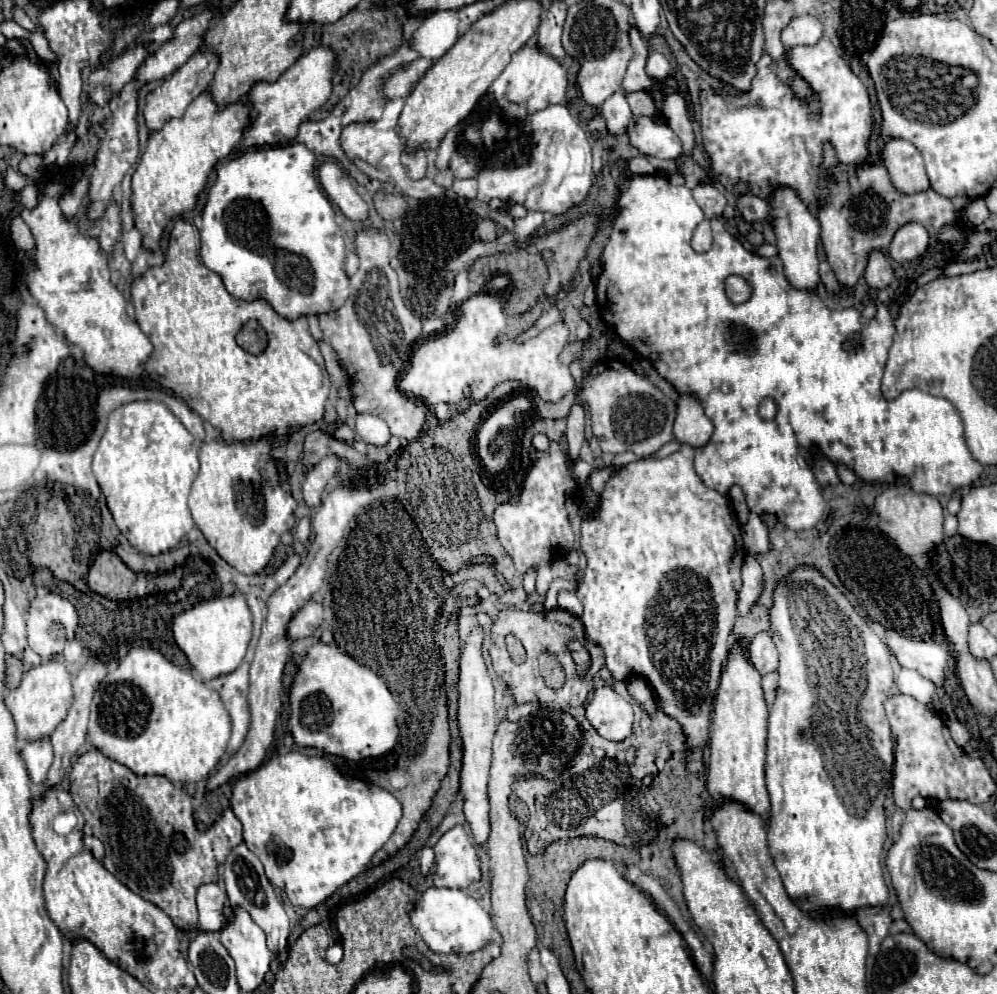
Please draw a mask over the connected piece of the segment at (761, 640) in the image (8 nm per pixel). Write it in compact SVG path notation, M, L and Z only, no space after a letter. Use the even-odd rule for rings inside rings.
M758 633L748 645L748 661L764 677L778 669L778 651L768 633Z

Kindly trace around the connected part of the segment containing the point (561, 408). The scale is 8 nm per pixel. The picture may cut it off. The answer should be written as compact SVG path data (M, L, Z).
M568 393L562 401L558 401L558 403L544 403L542 399L538 399L536 397L536 411L538 411L538 417L542 417L542 419L564 419L568 413L570 413L570 409L572 409L572 405L574 405L574 393Z

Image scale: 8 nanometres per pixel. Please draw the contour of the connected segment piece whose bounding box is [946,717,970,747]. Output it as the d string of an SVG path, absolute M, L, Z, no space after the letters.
M950 717L946 725L948 725L950 735L952 735L952 739L954 739L954 743L956 743L956 745L964 747L964 745L970 741L970 733L966 731L966 727L964 727L964 725L960 725L960 723L958 723L958 719L956 719L956 717Z

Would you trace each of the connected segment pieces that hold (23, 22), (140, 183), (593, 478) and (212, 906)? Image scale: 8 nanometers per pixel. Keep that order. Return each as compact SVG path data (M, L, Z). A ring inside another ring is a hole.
M14 7L14 9L12 9L12 13L14 13L14 21L16 21L20 27L28 29L30 33L34 33L34 31L36 31L36 25L30 21L30 17L28 17L28 15L26 15L22 9Z
M204 91L188 105L180 119L170 119L160 131L150 133L146 151L132 177L134 227L140 229L148 249L158 247L162 231L172 217L194 209L198 193L204 189L214 165L240 145L250 111L252 105L246 99L218 109L212 93Z
M604 467L602 471L594 471L594 473L590 475L590 479L588 479L590 489L592 489L594 493L602 493L602 489L604 489L610 473L612 473L612 467Z
M204 883L198 889L196 903L198 903L198 913L200 913L198 929L218 933L218 929L222 929L222 921L230 917L230 909L226 909L228 905L226 893L216 883Z

